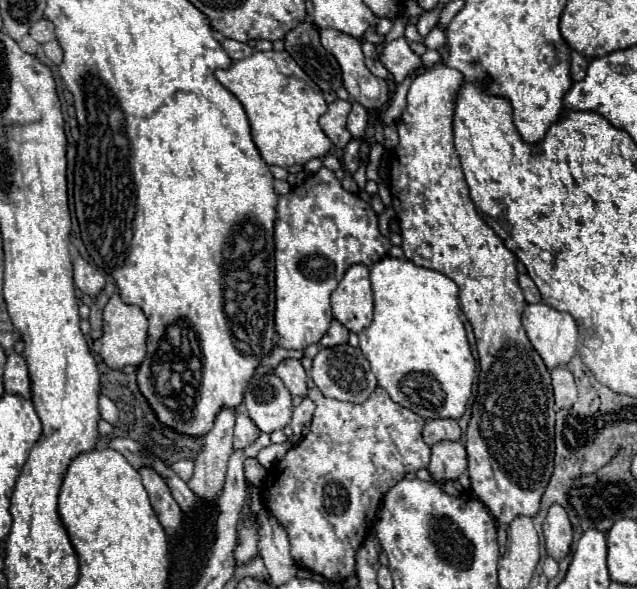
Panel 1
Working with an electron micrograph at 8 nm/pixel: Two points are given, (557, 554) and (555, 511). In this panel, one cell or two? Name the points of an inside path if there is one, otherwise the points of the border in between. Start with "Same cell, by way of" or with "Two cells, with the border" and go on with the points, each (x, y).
Same cell, by way of (555, 533)

